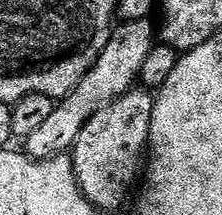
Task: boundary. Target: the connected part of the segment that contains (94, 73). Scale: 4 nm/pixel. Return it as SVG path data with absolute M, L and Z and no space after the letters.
M150 19L121 22L114 29L107 48L103 48L99 60L91 67L87 76L68 97L60 99L54 105L49 119L32 136L23 139L23 146L29 153L28 157L42 162L48 158L58 159L68 155L81 139L85 125L103 108L117 102L138 85L141 69L147 64L147 58L151 56L154 45L155 26Z

